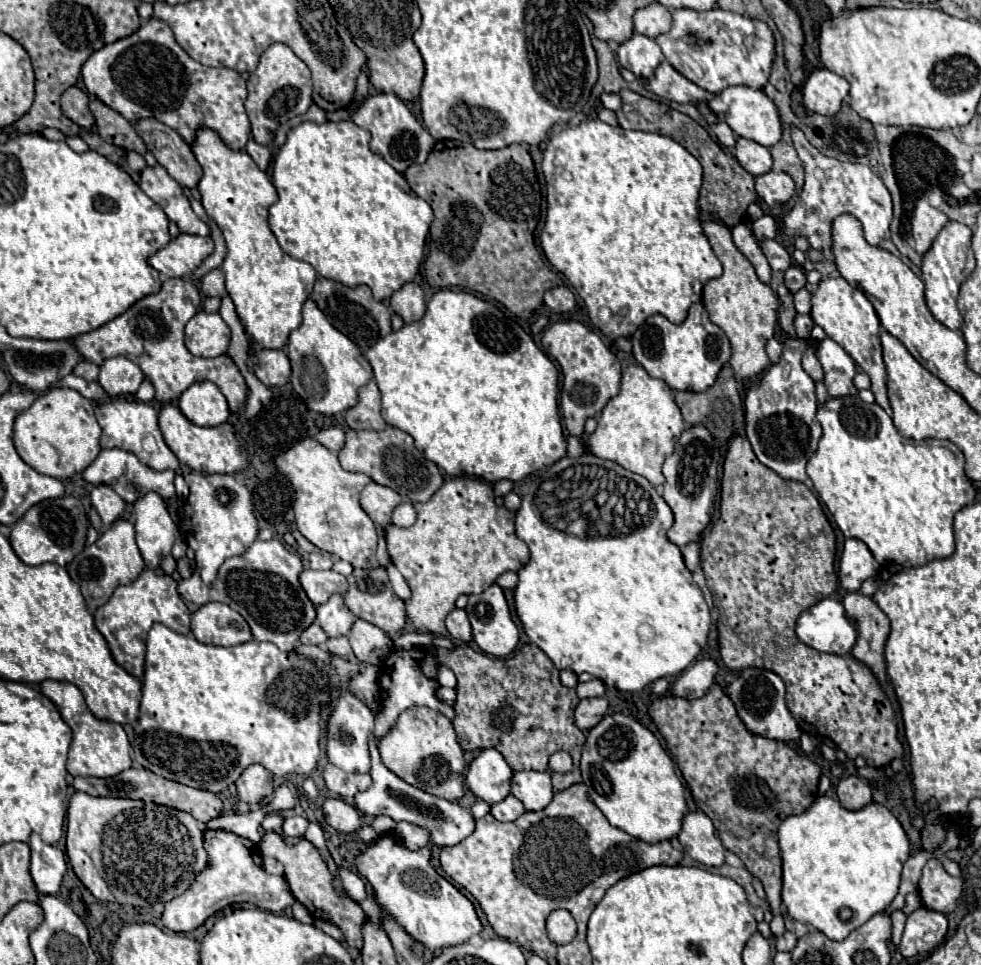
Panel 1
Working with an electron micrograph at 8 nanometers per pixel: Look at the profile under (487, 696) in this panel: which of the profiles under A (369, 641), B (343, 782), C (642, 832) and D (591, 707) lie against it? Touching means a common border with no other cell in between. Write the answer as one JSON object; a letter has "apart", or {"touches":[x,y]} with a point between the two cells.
{"A":"apart","B":"apart","C":{"touches":[580,757]},"D":{"touches":[573,718]}}

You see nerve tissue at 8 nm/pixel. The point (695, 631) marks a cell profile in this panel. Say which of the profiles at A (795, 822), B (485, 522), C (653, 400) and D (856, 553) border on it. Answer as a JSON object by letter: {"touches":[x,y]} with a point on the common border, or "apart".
{"A":"apart","B":{"touches":[523,541]},"C":{"touches":[624,467]},"D":"apart"}

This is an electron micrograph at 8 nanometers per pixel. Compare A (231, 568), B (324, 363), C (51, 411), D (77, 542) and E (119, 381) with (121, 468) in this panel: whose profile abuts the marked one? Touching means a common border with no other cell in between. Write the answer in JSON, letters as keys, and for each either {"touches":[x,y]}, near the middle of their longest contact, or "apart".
{"A":"apart","B":"apart","C":{"touches":[91,462]},"D":"apart","E":"apart"}

